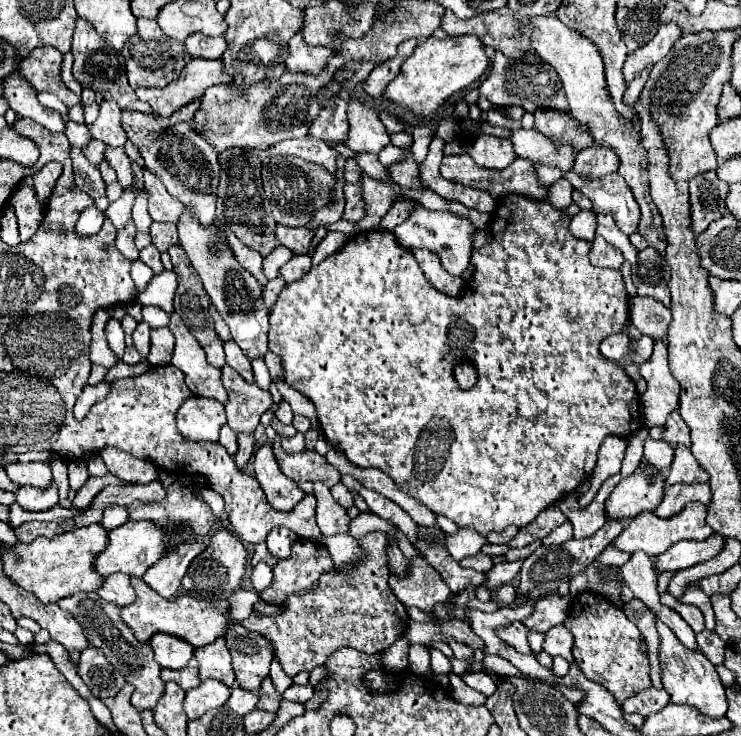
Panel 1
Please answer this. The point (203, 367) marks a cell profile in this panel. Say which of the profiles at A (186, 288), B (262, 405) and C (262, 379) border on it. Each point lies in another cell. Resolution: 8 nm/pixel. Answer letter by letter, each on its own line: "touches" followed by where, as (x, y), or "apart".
A: touches (189, 330)
B: touches (223, 386)
C: apart

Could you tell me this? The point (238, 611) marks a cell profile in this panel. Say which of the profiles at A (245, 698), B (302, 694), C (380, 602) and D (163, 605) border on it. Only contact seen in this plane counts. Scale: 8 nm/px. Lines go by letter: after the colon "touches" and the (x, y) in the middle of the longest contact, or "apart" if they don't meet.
A: apart
B: apart
C: touches (248, 615)
D: touches (229, 611)

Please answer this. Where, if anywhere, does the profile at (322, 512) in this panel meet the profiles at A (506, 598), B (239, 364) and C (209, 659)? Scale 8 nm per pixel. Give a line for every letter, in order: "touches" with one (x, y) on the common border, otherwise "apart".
A: apart
B: apart
C: apart

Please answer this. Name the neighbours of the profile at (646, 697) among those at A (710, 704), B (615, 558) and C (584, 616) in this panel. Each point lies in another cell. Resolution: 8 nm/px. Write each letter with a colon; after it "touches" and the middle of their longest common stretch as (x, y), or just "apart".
A: touches (667, 693)
B: apart
C: touches (635, 693)

